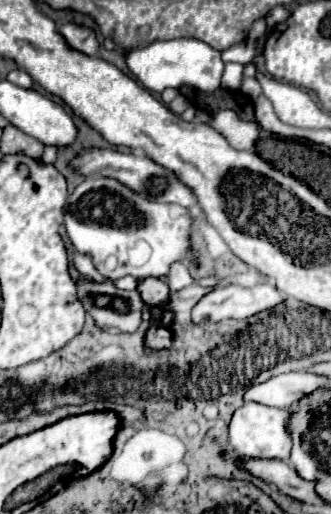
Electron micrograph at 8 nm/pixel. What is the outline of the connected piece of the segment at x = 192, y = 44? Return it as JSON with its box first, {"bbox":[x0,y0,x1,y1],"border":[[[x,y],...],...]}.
{"bbox":[126,38,224,94],"border":[[[190,38],[154,42],[146,48],[130,50],[126,52],[126,62],[128,68],[134,72],[134,76],[140,80],[140,84],[146,90],[158,94],[166,88],[180,88],[180,86],[192,86],[200,92],[212,94],[218,90],[224,72],[224,62],[220,58],[220,52],[202,40],[190,40]]]}

